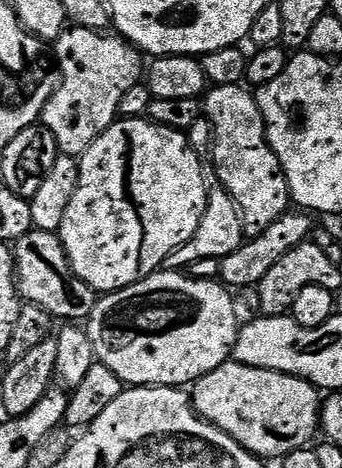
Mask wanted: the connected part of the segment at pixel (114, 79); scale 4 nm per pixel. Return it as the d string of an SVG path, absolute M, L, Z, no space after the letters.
M70 27L53 42L52 53L56 58L57 72L58 69L62 72L62 81L60 77L40 121L52 131L59 154L81 158L86 148L114 124L120 98L143 80L143 54L121 36L110 35L106 31Z

